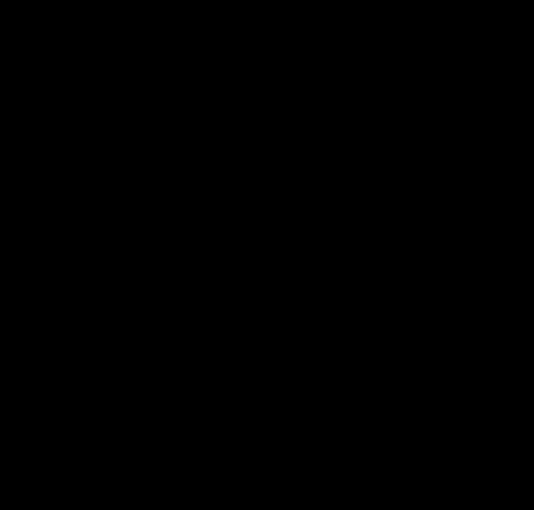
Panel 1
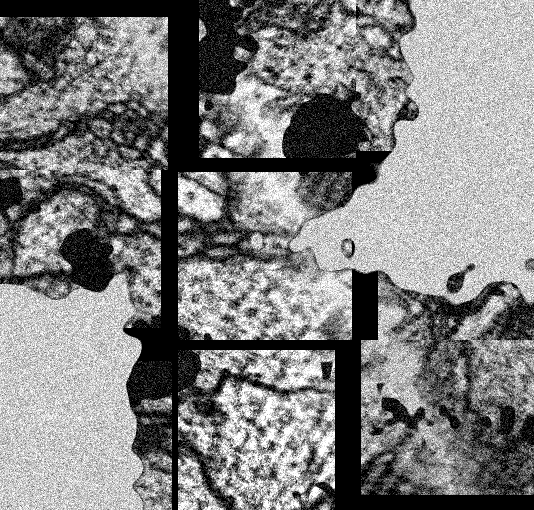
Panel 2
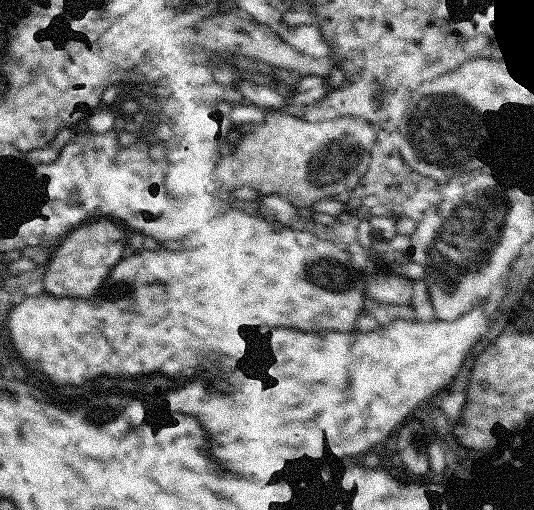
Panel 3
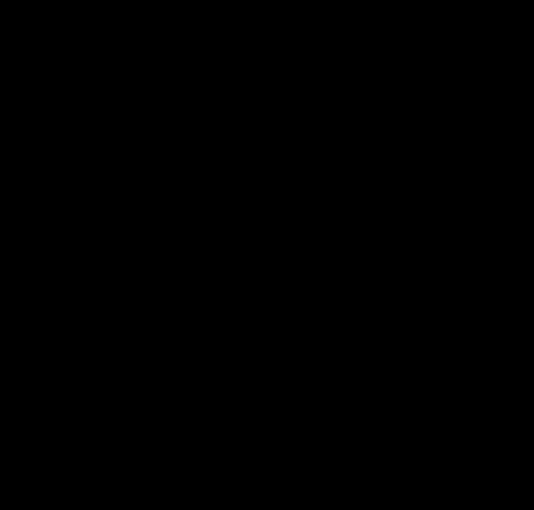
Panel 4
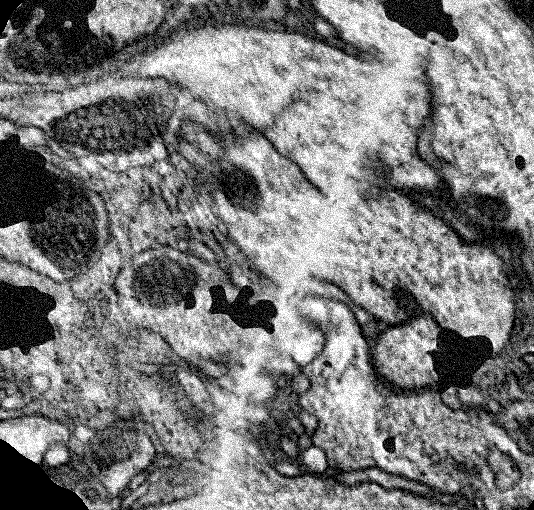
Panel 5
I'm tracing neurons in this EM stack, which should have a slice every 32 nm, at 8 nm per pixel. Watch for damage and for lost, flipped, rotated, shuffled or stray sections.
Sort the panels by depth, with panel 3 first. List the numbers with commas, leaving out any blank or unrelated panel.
3, 5, 2

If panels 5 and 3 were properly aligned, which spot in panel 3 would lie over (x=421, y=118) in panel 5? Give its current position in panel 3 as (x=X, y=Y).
(x=212, y=444)

